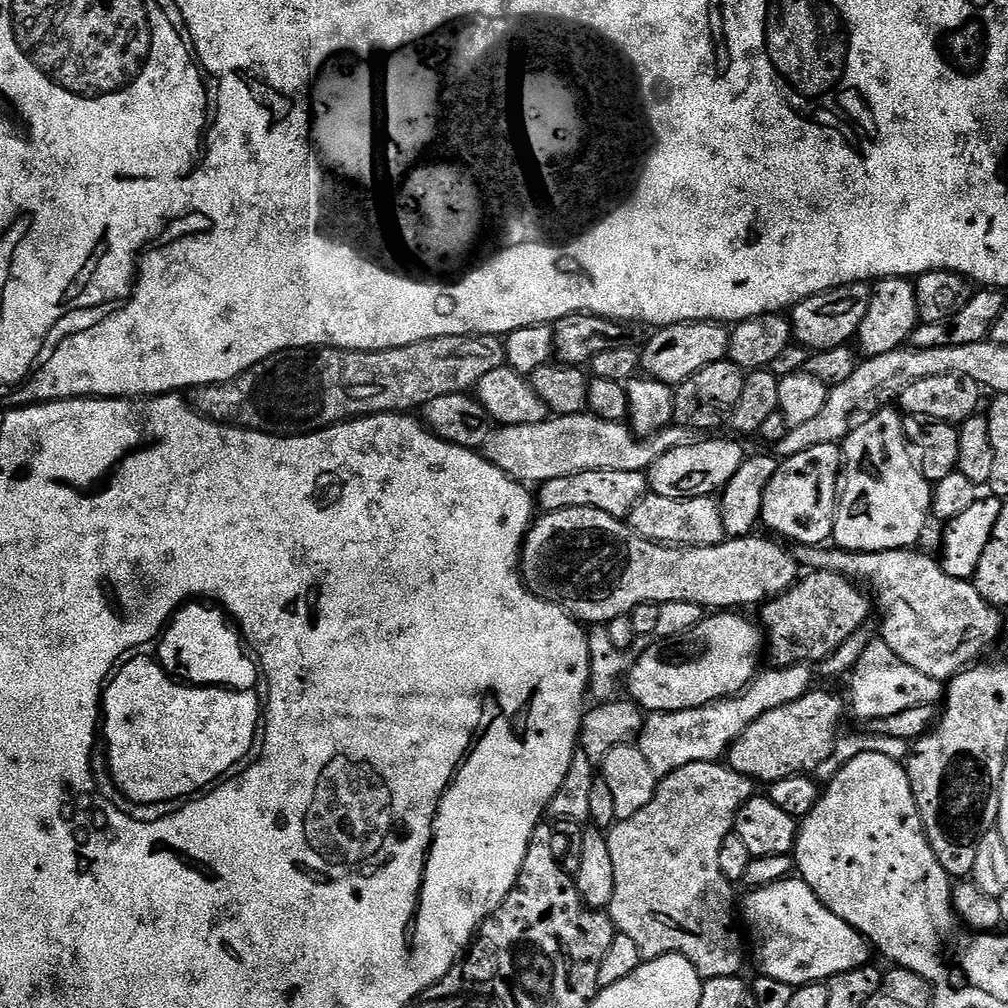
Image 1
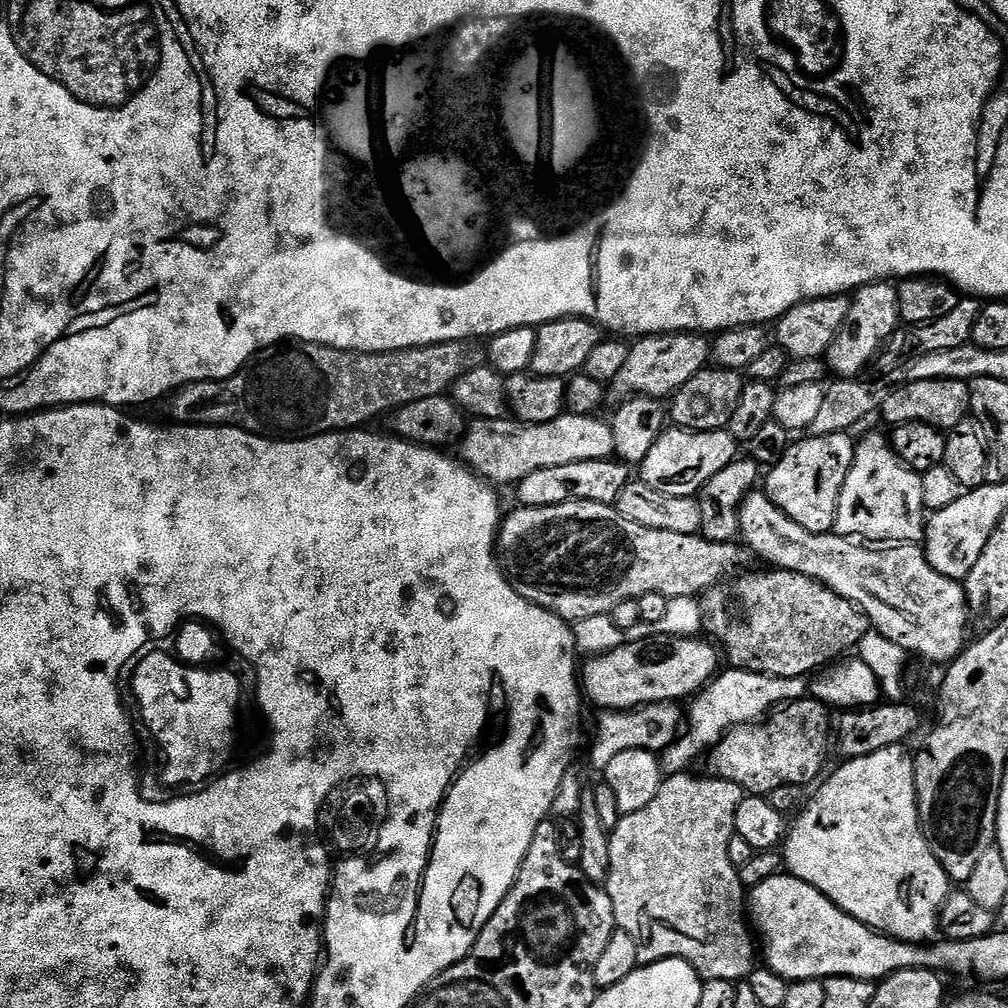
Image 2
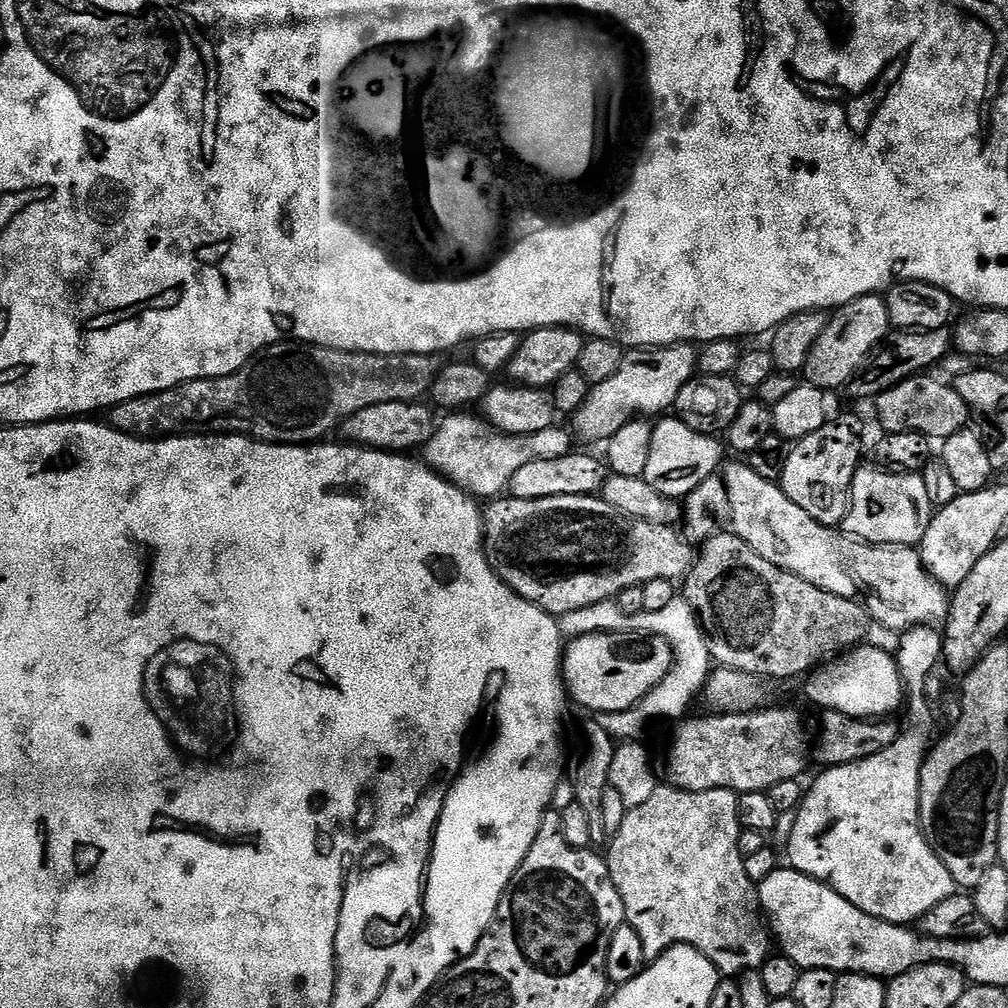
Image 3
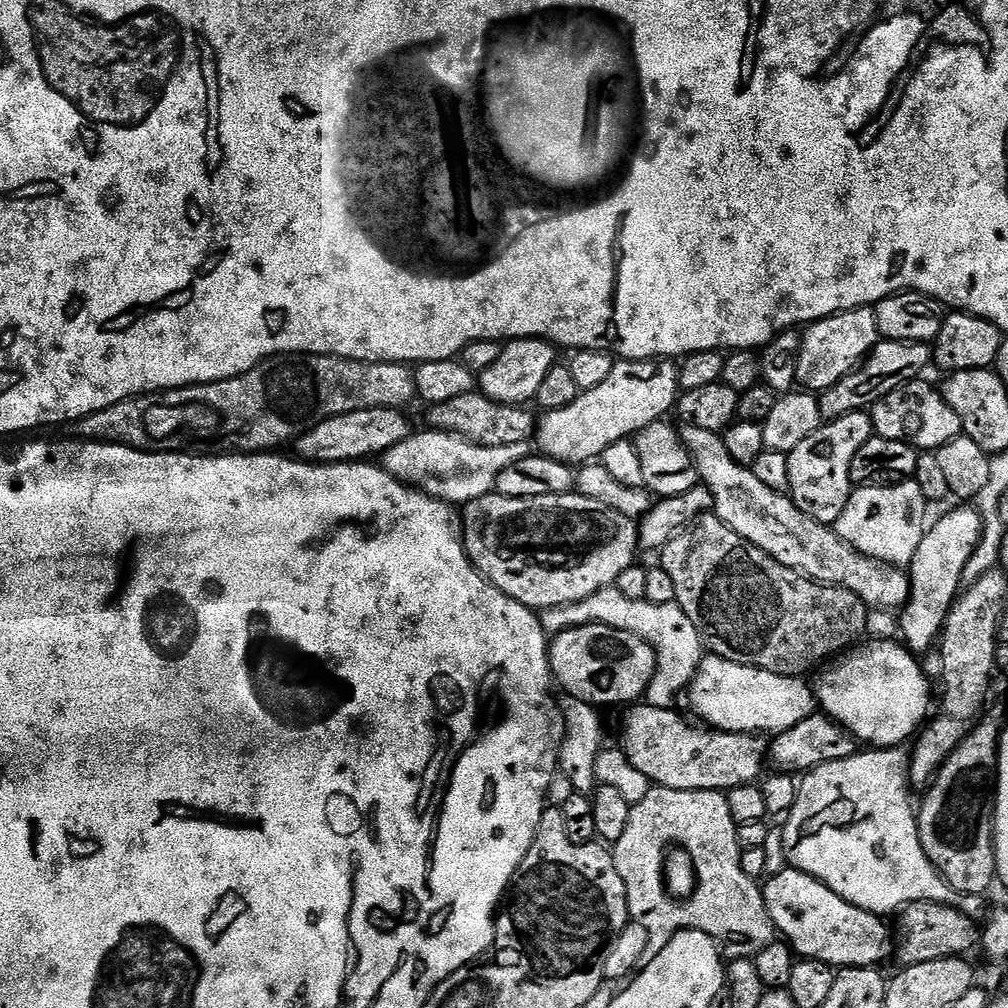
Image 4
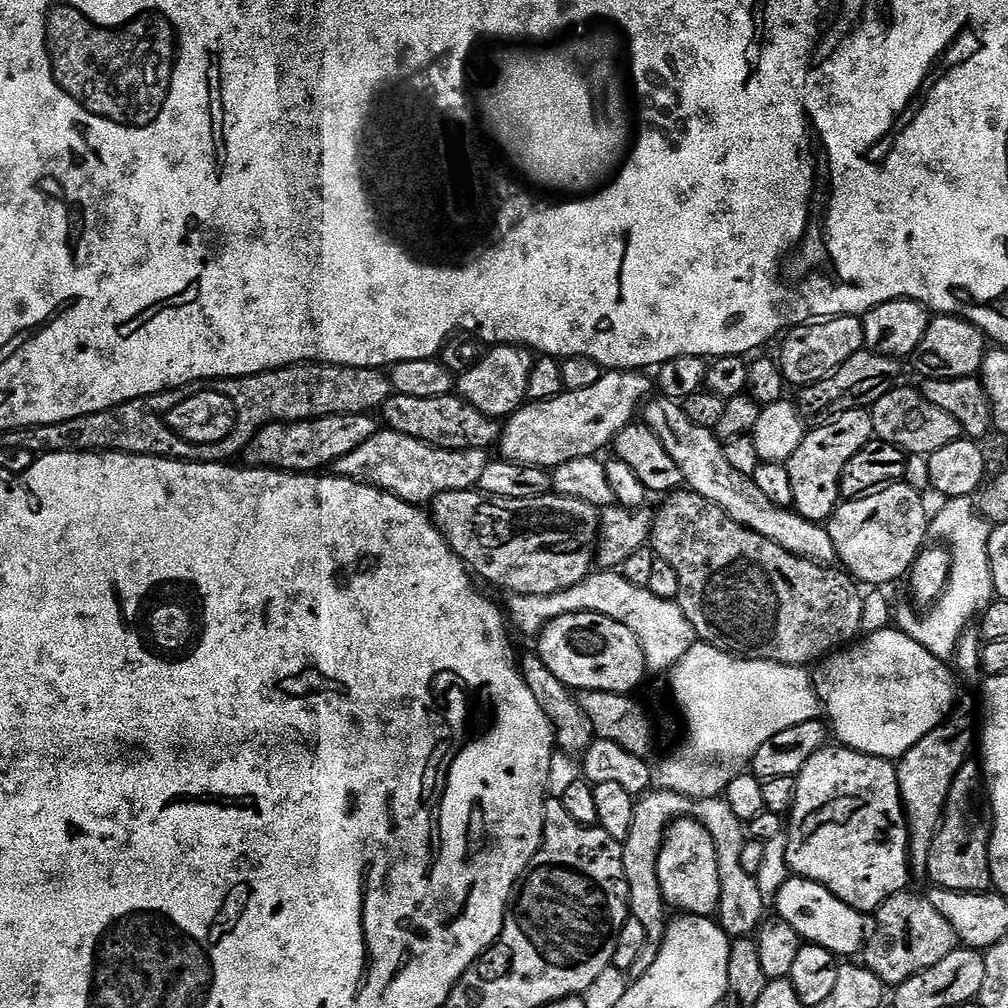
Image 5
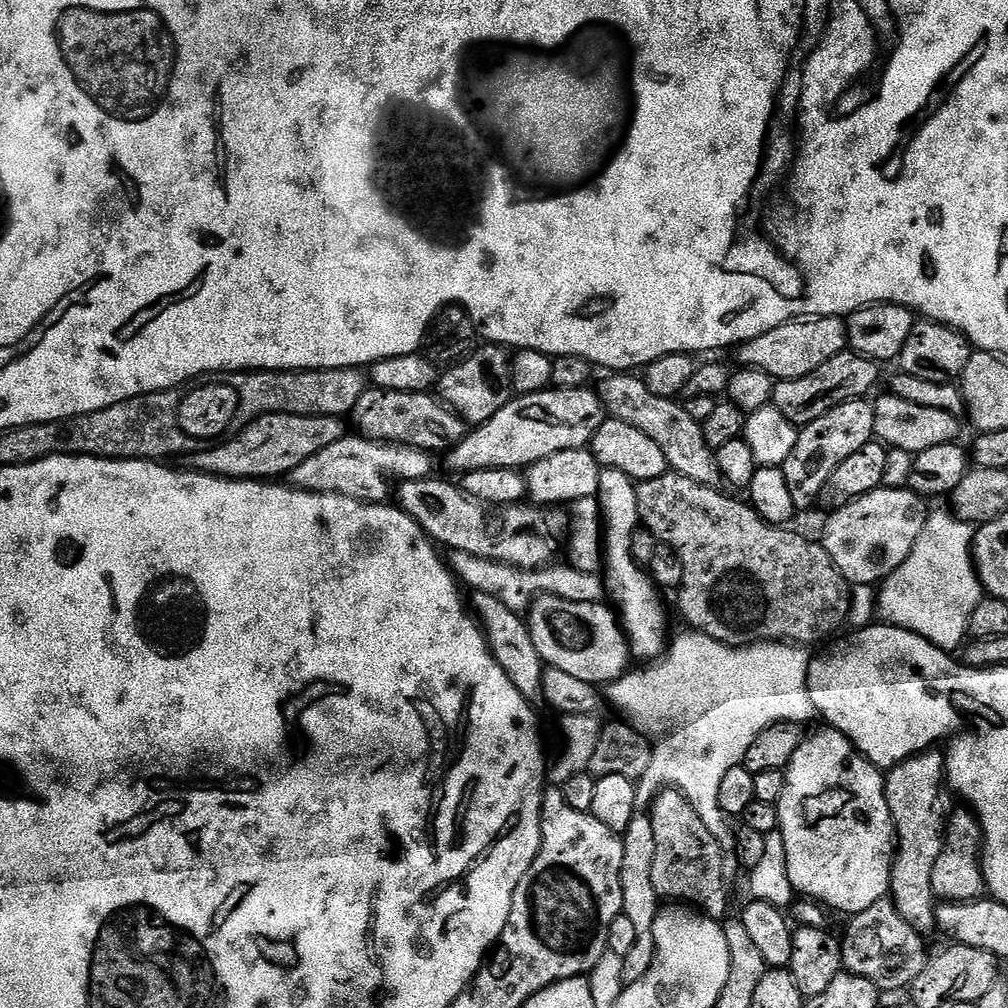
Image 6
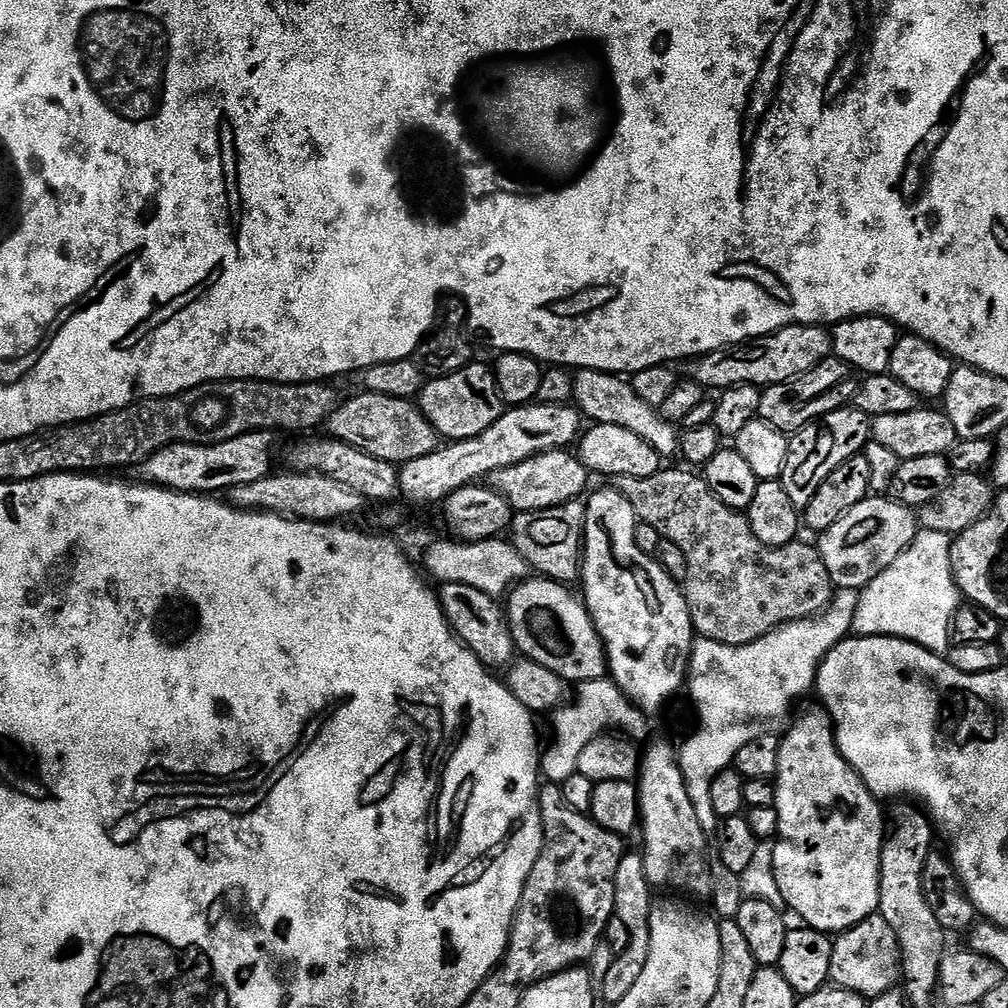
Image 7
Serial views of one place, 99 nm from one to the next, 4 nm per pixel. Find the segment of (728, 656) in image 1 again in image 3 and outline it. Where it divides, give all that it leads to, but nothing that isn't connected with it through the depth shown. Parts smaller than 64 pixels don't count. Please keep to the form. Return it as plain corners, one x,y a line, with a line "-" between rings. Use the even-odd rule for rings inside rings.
598,632
569,639
562,652
566,692
592,714
632,709
664,678
672,664
672,648
662,637
633,632

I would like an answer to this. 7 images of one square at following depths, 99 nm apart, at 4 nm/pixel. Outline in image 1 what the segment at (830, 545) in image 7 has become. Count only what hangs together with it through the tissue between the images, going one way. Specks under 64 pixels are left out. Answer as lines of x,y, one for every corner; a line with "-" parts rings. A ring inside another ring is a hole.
889,406
876,412
874,418
862,422
862,426
858,426
842,441
842,456
846,461
846,467
842,472
842,487
838,492
836,521
834,522
834,530
832,531
832,540
834,541
835,547
842,548
845,552
889,552
890,550
898,550
899,548
908,550
913,546
919,545
916,543
919,542
920,535
923,534
928,520
930,521
933,485
916,468
916,461
912,458
908,441
904,439
904,421
901,413
895,407

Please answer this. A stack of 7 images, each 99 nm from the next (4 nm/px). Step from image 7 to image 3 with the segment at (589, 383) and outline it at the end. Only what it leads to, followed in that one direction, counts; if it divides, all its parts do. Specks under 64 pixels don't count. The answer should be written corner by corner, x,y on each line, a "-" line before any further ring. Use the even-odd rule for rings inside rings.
725,463
722,468
726,492
730,494
730,510
732,511
731,531
746,546
750,546
766,562
774,562
782,570
826,590
830,594
838,594
838,598
852,600
858,606
868,611
869,617
875,623
892,628
902,633
909,628
921,626
940,626
948,619
949,593
943,584
933,580
930,573
924,568
920,560
920,553
915,547
898,544
866,544
855,539
836,528
822,526
802,506
790,502
782,491
779,483
774,480
762,478
754,474
747,463

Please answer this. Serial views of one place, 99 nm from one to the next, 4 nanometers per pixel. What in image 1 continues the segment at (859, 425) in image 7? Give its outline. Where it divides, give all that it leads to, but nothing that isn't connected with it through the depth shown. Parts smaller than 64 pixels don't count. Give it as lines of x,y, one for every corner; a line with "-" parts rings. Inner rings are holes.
840,444
810,446
802,454
781,459
770,486
762,498
760,519
769,533
793,540
796,546
824,546
832,540
836,521
838,485
842,480
842,448

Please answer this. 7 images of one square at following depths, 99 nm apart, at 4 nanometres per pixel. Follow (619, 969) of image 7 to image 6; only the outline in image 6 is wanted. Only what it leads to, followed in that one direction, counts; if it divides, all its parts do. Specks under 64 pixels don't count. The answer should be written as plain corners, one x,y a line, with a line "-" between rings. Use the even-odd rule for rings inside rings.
638,814
630,822
630,826
622,833
624,853
622,854
622,915
630,918
638,938
634,940
634,947
630,954
624,956
622,966
622,982
625,986
638,982
650,970
652,959
656,956
654,946
654,918
658,911
658,897
652,881
652,863
654,862
654,826
652,817
648,814

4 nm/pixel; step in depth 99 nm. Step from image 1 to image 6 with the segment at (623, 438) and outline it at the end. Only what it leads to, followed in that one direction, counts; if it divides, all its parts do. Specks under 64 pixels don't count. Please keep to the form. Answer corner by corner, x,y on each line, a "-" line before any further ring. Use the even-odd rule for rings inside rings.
345,434
334,446
326,446
326,450
318,450
318,454
306,458
302,466
290,473
290,480
303,492
329,492
367,504
383,504
390,496
388,480
429,479
433,475
432,460
429,453
405,444
379,444
359,434

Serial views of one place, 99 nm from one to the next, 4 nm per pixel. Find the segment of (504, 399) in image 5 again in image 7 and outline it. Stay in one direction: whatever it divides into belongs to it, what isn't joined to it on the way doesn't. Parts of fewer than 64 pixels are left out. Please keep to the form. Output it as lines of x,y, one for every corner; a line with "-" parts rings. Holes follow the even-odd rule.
479,362
467,364
456,372
433,375
420,391
418,403
430,426
434,426
436,433
448,442
478,438
482,430
490,430
490,426
498,422
500,413
506,408
493,365

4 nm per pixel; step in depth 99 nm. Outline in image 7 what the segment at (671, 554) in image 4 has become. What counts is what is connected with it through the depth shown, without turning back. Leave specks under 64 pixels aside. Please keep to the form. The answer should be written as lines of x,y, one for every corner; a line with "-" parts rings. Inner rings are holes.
665,467
650,474
650,478
615,477
615,487
634,506
641,524
654,526
661,538
674,542
686,554
688,577
682,581
684,597
690,606
692,626
697,637
741,648
762,638
766,633
795,620
818,616
832,600
834,585
820,556
819,547
793,542
781,548
767,548
754,534
743,511
726,506
710,490
703,475
683,472
680,468

